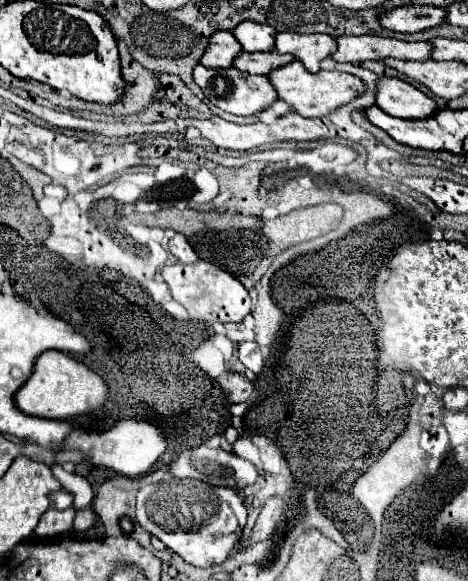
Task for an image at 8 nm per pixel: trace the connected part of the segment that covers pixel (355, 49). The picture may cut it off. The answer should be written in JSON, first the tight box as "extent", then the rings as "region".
{"extent":[335,35,433,63],"region":[[[361,35],[361,37],[337,37],[335,61],[361,63],[367,59],[407,59],[407,61],[429,61],[433,45],[431,43],[407,43],[391,37]]]}

